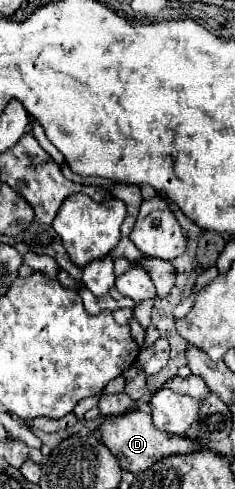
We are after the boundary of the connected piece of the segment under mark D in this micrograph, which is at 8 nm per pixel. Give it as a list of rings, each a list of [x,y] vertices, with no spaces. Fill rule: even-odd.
[[[127,411],[115,417],[105,417],[103,423],[99,425],[99,431],[101,431],[101,441],[117,457],[117,461],[121,463],[121,469],[131,473],[141,473],[149,469],[161,457],[175,455],[175,453],[193,453],[197,447],[201,447],[197,441],[189,441],[185,437],[155,429],[151,423],[151,415],[141,411]]]

